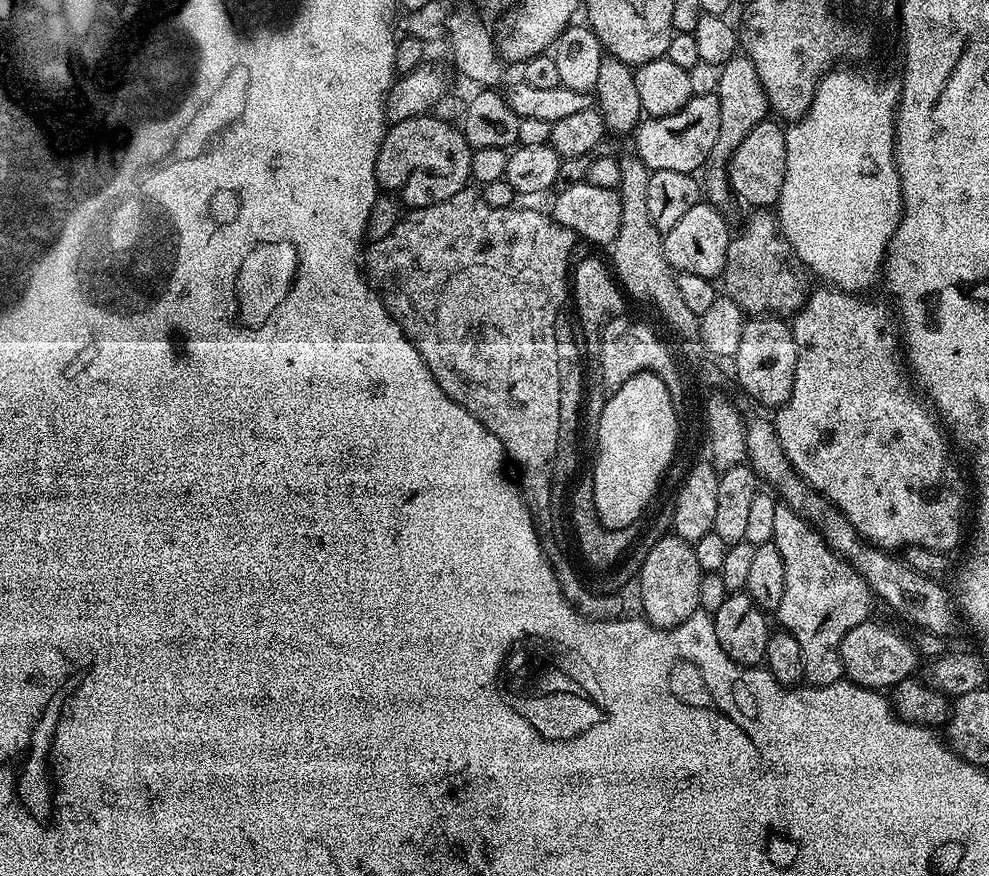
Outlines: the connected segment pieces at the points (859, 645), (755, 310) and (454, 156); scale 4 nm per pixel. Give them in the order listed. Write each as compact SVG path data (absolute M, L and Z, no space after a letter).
M863 620L858 626L846 630L840 643L840 667L851 683L863 688L891 690L915 673L912 671L922 656L917 645L912 645L902 633L884 624L875 624L874 620Z
M764 210L753 211L740 233L729 239L722 273L723 291L745 314L775 314L784 318L799 312L806 299L806 287L796 273L792 249L780 230L777 217L768 214Z
M436 114L411 116L409 120L396 120L385 131L384 141L380 144L378 161L378 180L388 188L400 188L408 180L408 208L415 210L425 208L438 202L446 202L446 198L454 198L454 194L465 191L472 180L474 167L474 149L468 145L468 139L463 131L444 120L439 120Z

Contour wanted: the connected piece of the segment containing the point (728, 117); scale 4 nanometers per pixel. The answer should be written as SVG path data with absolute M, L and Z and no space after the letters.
M743 54L730 57L722 65L715 94L718 102L721 103L719 107L720 123L718 138L715 139L713 149L710 150L708 156L710 163L707 165L706 171L708 170L709 188L707 184L706 196L713 205L724 206L724 203L730 200L726 171L728 158L734 154L734 150L738 150L738 146L742 146L746 134L750 134L750 130L754 130L756 124L760 124L766 119L770 109L764 87L758 78L758 70L754 70L754 62L749 56Z

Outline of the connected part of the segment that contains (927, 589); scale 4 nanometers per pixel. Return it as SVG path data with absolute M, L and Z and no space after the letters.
M825 507L825 512L816 512L810 516L811 523L819 526L825 543L837 556L848 561L856 572L872 589L873 597L886 604L892 611L897 612L902 619L925 633L932 633L938 637L947 637L947 632L956 628L956 616L952 613L950 592L942 588L938 581L923 576L916 568L903 564L900 560L891 560L887 551L881 550L867 542L862 542L848 517L837 512L835 508Z

